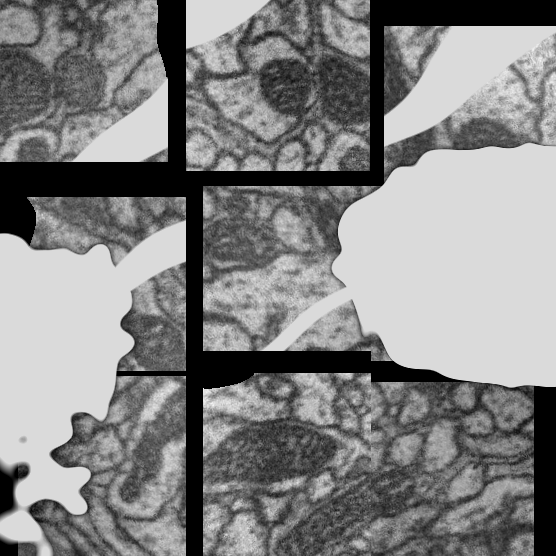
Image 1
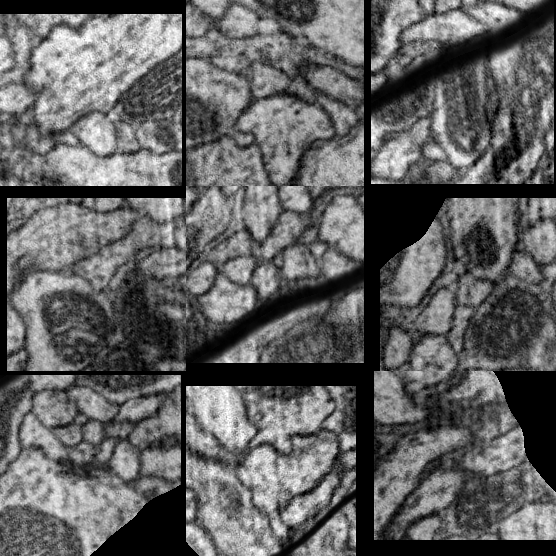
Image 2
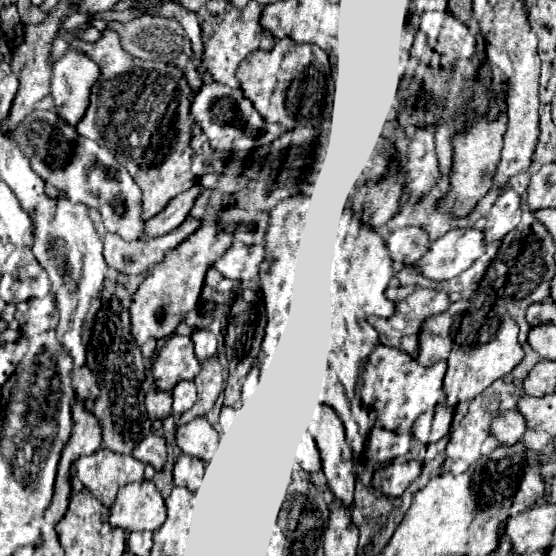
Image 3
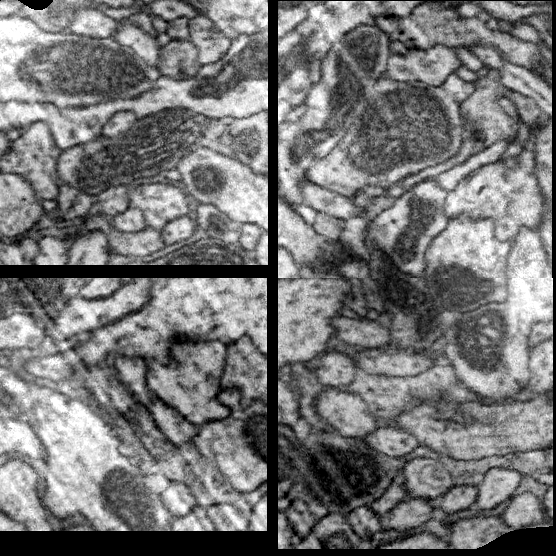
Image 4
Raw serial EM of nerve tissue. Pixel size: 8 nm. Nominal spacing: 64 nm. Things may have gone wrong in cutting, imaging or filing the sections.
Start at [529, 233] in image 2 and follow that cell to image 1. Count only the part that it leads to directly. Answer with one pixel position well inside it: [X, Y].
[289, 163]

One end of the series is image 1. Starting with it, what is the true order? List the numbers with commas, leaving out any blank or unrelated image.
1, 3, 4, 2

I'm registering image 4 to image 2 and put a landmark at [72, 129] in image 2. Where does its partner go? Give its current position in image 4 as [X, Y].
[301, 278]

